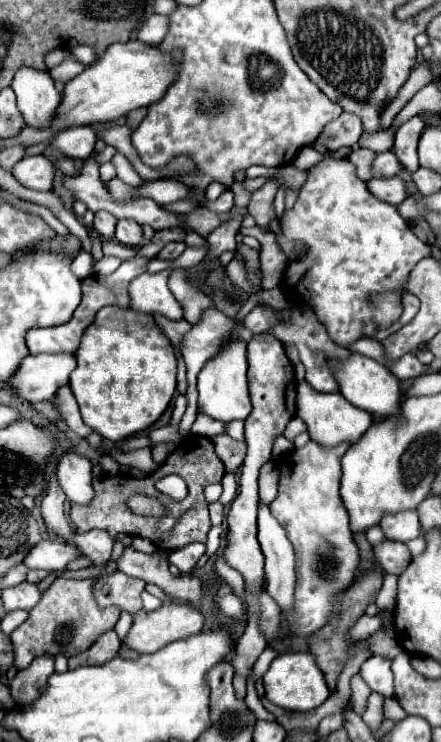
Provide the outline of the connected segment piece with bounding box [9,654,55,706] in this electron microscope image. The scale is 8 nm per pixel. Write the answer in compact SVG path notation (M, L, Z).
M43 654L39 658L35 658L29 668L19 670L17 676L9 682L11 694L15 698L15 702L21 702L23 706L31 704L33 700L37 700L45 686L47 686L47 678L55 672L53 668L53 656Z

